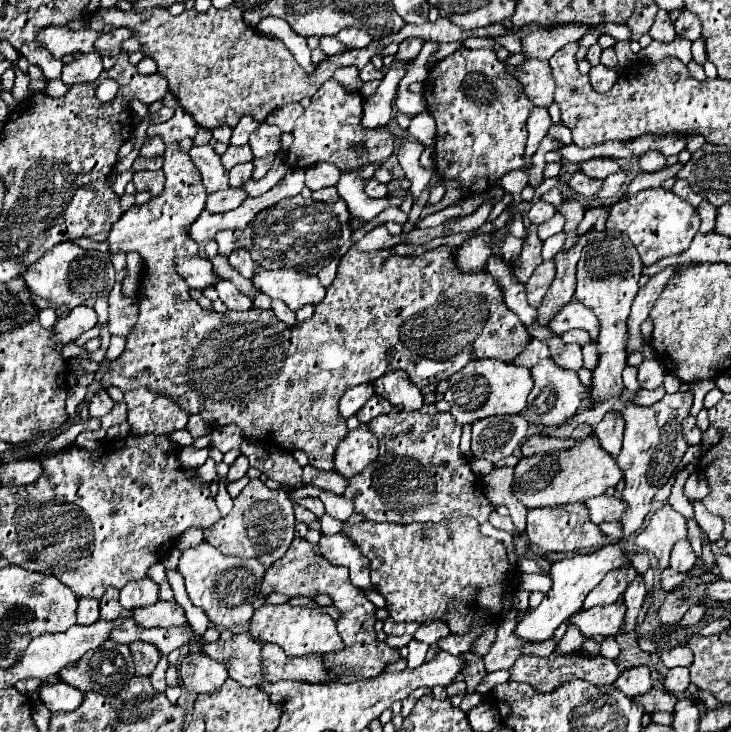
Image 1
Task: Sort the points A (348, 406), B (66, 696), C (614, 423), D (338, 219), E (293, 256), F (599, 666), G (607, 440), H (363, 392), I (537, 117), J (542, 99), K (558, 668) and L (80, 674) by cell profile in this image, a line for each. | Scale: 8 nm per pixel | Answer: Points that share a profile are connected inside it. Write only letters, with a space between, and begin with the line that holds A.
A H
B
C G
D E
F K
I
J
L

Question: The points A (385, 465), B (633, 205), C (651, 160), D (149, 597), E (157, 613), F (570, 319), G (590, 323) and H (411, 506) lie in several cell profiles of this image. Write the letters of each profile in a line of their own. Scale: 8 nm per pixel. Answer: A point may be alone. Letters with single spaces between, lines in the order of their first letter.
A H
B
C
D
E
F G

